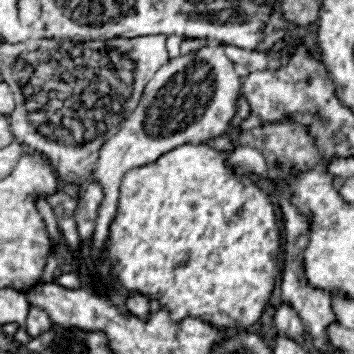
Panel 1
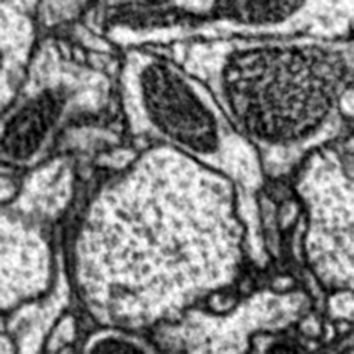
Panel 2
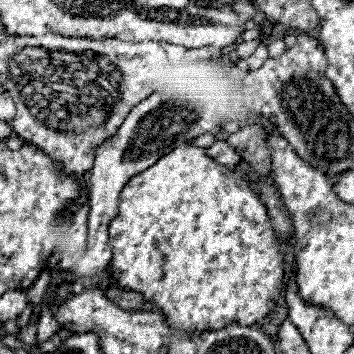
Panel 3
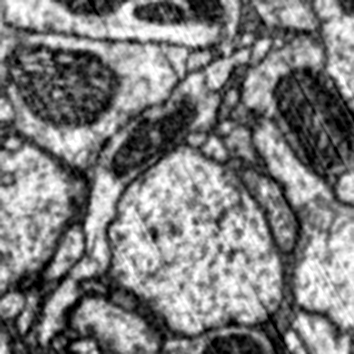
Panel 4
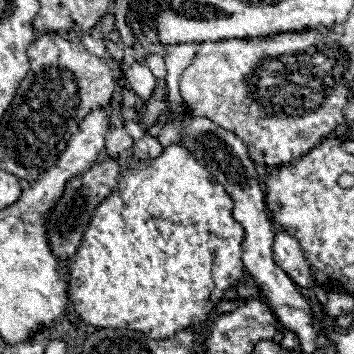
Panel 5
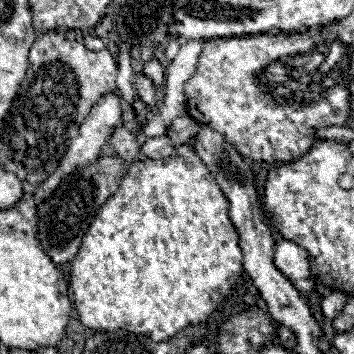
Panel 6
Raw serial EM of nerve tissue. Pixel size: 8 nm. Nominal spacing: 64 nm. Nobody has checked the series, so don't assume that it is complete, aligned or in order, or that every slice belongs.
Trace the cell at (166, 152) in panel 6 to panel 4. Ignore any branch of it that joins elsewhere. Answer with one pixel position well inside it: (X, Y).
(213, 149)

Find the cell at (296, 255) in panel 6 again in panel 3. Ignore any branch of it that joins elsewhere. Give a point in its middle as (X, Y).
(76, 239)

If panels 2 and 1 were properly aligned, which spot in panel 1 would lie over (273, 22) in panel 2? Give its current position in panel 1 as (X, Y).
(80, 22)

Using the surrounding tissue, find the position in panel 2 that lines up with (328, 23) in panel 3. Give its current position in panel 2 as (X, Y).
(25, 23)

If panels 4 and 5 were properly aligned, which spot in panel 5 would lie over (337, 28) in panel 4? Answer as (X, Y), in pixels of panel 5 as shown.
(16, 28)

